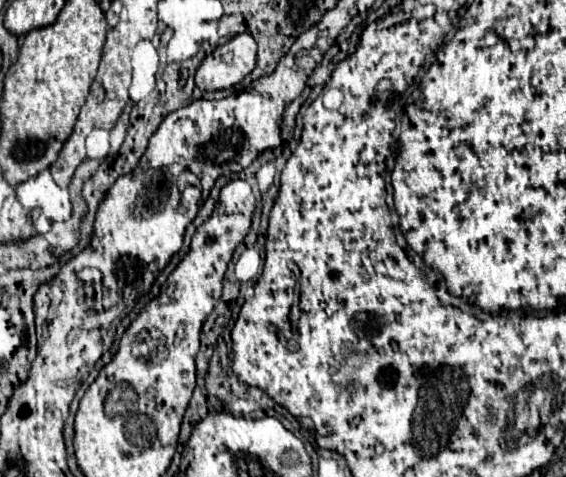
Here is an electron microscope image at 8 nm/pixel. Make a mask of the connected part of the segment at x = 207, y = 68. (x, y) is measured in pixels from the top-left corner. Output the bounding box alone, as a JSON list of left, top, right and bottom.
[195,33,257,91]

